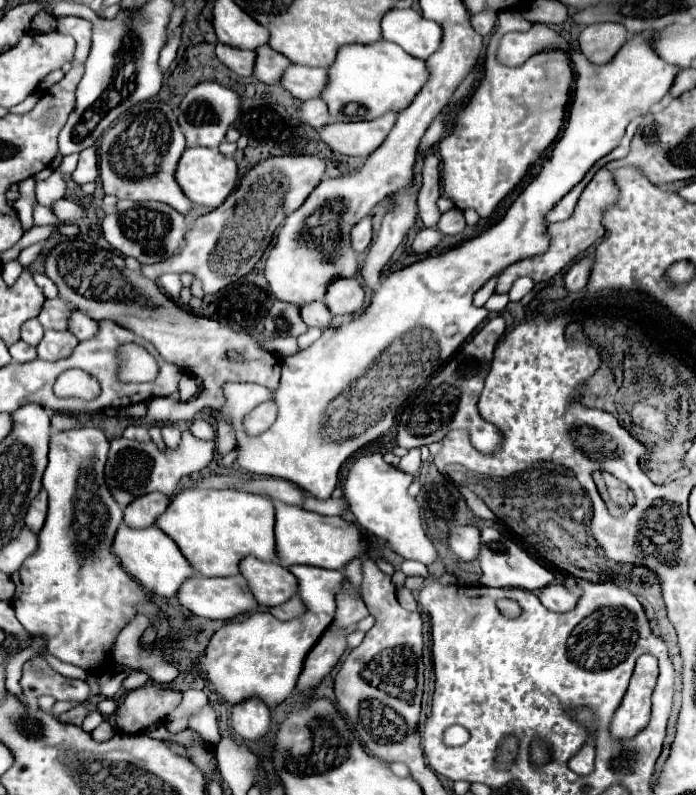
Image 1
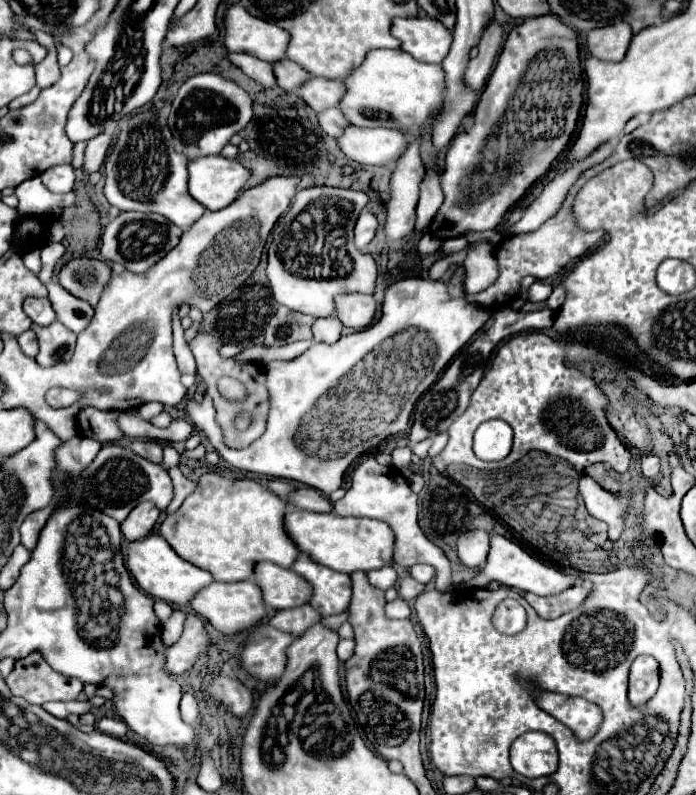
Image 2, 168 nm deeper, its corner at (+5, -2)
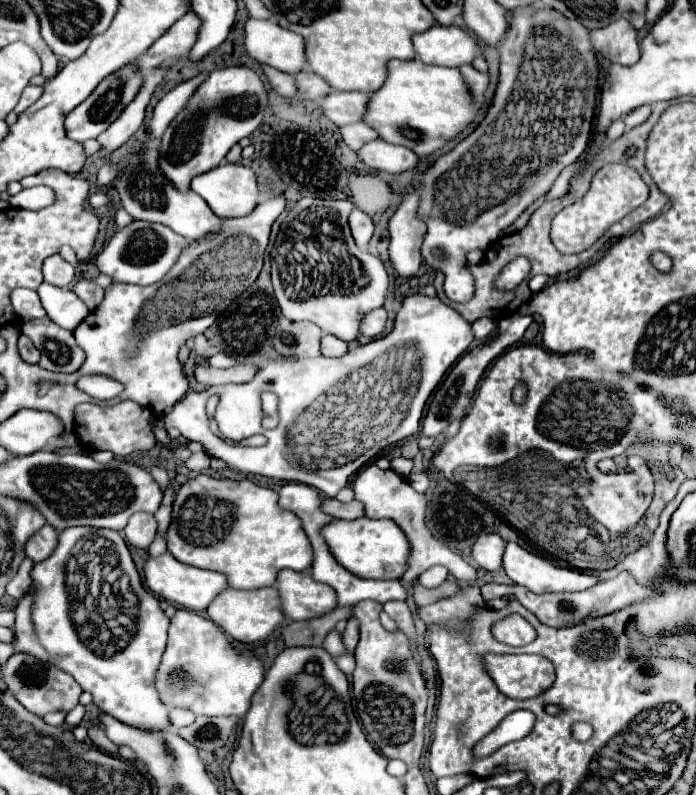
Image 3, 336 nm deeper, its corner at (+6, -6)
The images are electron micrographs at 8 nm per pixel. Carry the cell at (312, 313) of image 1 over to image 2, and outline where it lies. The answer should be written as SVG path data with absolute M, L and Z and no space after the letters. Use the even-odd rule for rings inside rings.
M319 317L313 323L313 339L323 343L335 343L341 337L341 321L337 317Z

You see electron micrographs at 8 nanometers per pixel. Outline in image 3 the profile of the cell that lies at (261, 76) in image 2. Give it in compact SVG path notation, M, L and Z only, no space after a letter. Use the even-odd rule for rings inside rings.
M262 65L262 71L266 73L270 87L272 87L278 95L282 95L282 97L296 97L296 95L298 95L298 87L296 87L294 75L282 73L282 71L272 69L272 67L268 67L268 65Z

